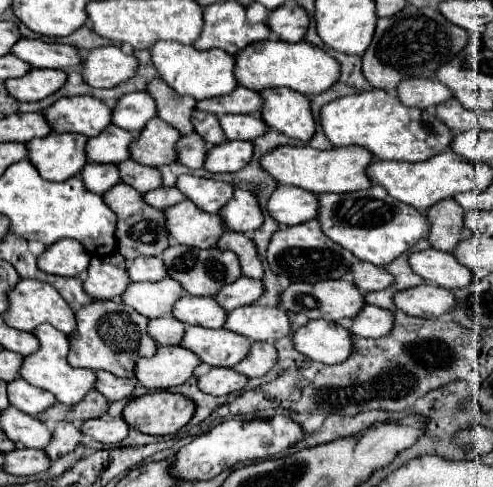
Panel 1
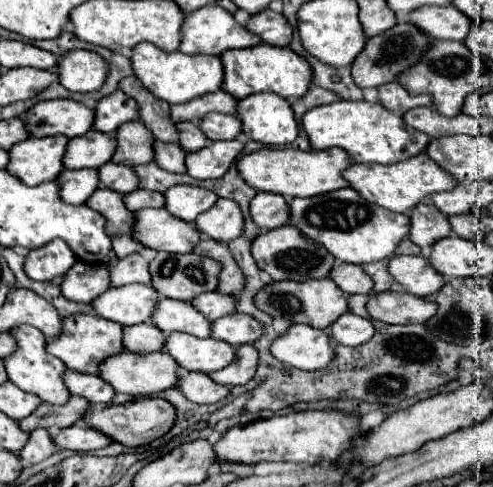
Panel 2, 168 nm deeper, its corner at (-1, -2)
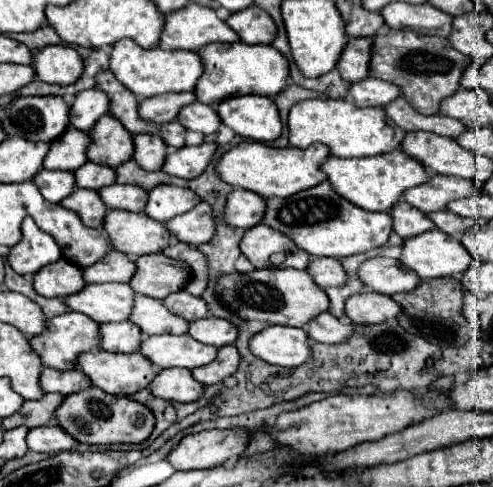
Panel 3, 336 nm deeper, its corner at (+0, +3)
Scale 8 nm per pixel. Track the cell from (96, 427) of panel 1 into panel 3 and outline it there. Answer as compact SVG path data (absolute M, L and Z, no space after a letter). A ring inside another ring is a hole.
M48 424L48 426L32 428L28 432L26 440L28 440L28 448L30 450L34 450L34 452L48 452L48 454L70 450L72 446L78 444L58 424Z

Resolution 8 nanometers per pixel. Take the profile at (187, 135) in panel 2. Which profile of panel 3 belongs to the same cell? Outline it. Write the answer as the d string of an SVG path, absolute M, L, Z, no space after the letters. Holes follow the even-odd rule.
M178 120L160 126L160 138L172 148L182 148L184 146L184 136L186 136L186 128Z

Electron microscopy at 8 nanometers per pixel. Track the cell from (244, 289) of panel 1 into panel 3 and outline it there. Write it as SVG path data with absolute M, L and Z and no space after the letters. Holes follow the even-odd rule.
M186 290L170 294L170 296L164 300L164 304L166 304L166 308L168 308L172 314L178 314L178 316L190 320L190 322L208 316L208 306L206 306L206 302L204 302L200 296L192 296L192 294L186 292Z

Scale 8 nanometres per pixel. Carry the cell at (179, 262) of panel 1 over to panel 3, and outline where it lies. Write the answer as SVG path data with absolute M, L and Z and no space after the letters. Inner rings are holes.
M146 254L136 258L136 274L130 280L130 286L138 294L146 294L158 300L164 300L168 294L182 290L190 278L192 270L184 262L174 262L162 254Z

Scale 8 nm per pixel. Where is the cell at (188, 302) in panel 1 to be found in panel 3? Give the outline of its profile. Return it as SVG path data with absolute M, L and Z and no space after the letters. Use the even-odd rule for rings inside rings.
M136 296L134 312L130 314L130 322L142 328L146 336L152 334L186 334L188 332L188 320L182 316L174 316L166 310L162 300L154 300L150 296Z

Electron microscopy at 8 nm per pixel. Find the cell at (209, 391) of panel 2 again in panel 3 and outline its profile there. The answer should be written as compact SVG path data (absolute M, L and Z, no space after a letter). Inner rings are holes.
M166 368L158 372L154 382L150 384L150 390L164 400L176 402L196 402L204 396L204 386L194 380L188 368Z

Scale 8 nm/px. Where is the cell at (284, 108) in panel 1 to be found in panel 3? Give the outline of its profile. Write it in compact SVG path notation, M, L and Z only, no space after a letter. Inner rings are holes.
M246 94L220 102L218 114L226 126L236 134L256 140L272 142L282 132L282 120L272 98Z

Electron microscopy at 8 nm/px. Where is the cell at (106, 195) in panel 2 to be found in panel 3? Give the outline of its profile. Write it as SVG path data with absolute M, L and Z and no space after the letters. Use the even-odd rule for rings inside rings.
M76 188L66 200L62 200L62 206L78 212L82 216L82 222L96 230L102 230L102 222L108 214L108 208L102 202L100 194L90 188Z

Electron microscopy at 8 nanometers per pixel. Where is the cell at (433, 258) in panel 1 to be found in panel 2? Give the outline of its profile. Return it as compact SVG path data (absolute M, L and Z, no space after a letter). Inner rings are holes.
M391 257L387 271L395 279L395 283L403 287L403 291L415 297L427 297L443 287L443 277L431 269L425 257Z

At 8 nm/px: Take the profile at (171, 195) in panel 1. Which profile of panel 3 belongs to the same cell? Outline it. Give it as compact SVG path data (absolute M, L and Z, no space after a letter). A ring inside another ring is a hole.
M112 184L100 190L100 196L108 208L120 208L130 212L142 212L148 202L148 192L138 186Z

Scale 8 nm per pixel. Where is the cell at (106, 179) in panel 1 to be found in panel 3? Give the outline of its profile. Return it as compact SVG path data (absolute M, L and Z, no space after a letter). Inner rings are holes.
M42 170L38 176L34 176L34 182L38 184L42 196L48 202L62 202L66 196L70 196L76 188L74 172L66 170Z

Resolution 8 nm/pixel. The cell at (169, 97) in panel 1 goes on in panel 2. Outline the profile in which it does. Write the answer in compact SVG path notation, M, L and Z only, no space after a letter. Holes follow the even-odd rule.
M135 75L119 81L119 89L123 93L127 93L131 99L135 99L135 103L139 107L139 119L143 121L143 125L151 131L151 135L157 141L165 141L165 143L179 141L177 129L169 117L169 103L165 103L157 97L151 97L151 93L147 89L143 89L143 85L139 83L139 79Z

